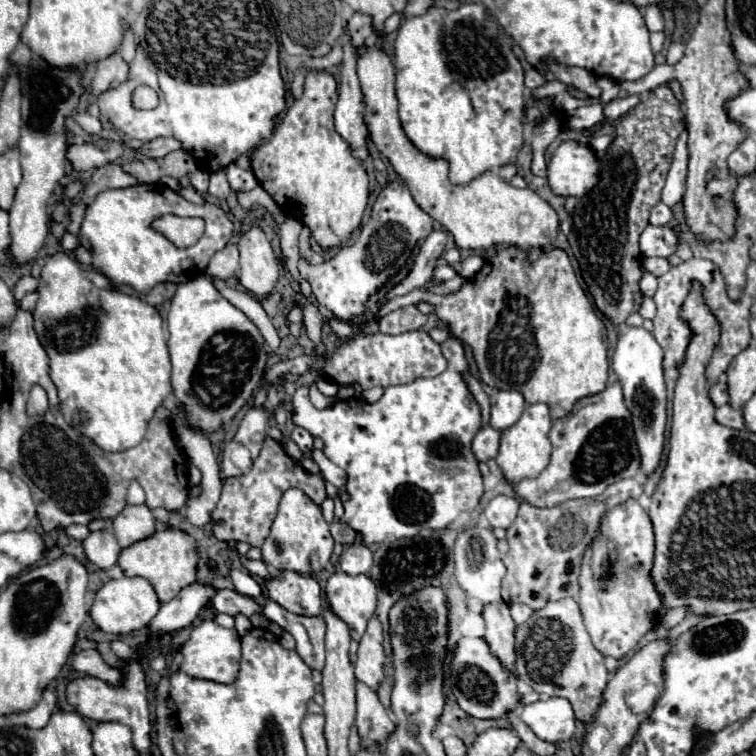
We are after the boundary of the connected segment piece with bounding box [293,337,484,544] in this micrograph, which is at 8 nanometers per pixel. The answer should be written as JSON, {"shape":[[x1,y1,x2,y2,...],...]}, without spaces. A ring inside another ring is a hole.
{"shape":[[454,337,447,338,440,346,448,362,443,374,435,378,417,378,409,384,389,386,373,404,351,398,337,400,333,406,317,410,309,400,309,388,301,386,293,396,293,422,321,438,325,442,325,456,347,472,345,488,349,500,343,502,345,512,339,522,349,524,355,532,359,532,365,544,395,542,417,536,417,526,405,526,405,522,401,522,401,510,413,510,413,518,421,518,421,522,445,522,445,518,449,518,457,506,461,506,461,510,473,510,484,494,479,462,471,450,473,436,481,428,481,410,461,378,461,370,468,371,464,346],[441,470,457,470,457,474,441,474]]}

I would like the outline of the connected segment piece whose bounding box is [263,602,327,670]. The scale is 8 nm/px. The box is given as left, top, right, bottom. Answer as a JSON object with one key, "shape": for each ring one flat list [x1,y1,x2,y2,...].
{"shape":[[267,602,263,606,265,618,279,624,285,632,289,632,297,642,297,654,309,668,321,670,325,664,325,618,319,616,299,616,277,602]]}

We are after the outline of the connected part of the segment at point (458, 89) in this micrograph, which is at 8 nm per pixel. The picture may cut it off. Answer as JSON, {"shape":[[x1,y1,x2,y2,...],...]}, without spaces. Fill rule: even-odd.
{"shape":[[463,2,459,10,445,10,445,8,431,8,423,16,413,16,405,20,397,32,395,40,395,70,397,70,397,80,395,80,395,92,399,100,399,120,403,126,405,136,429,158,441,158,449,162,449,180,455,186,467,186,473,182,477,176,481,176,487,170,497,170,501,166,507,166,515,160,521,144,523,144,523,128,525,128,525,86,523,86,523,68,515,54,511,52,513,40,497,28,497,22,485,18,485,6,475,4,475,2]]}

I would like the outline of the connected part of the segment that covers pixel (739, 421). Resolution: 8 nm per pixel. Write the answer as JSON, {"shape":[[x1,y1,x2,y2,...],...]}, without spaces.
{"shape":[[725,404,721,408,717,408,715,420,729,426,729,428,737,428,737,430,745,430,745,420,743,420,743,412,739,408,733,408,731,404]]}

